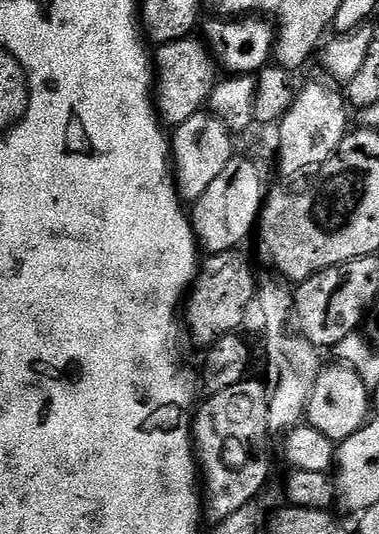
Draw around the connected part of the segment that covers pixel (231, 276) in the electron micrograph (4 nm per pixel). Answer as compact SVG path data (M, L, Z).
M242 248L212 253L200 264L185 301L185 325L189 337L202 347L209 347L217 339L242 330L247 312L253 309L257 297L257 280L251 261Z

